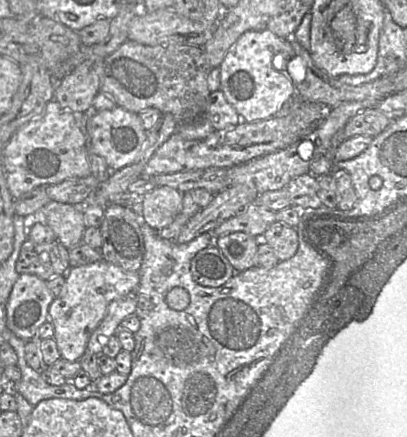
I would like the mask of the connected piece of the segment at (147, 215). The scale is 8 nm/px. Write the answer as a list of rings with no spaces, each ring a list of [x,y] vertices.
[[[158,186],[142,195],[143,216],[154,229],[161,229],[173,222],[181,213],[183,193],[168,186]]]

